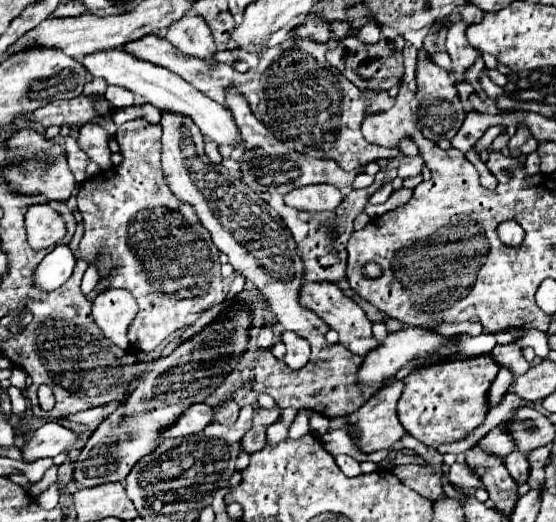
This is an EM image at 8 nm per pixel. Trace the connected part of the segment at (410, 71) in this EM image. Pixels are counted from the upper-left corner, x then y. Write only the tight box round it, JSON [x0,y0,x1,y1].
[402,42,418,82]

